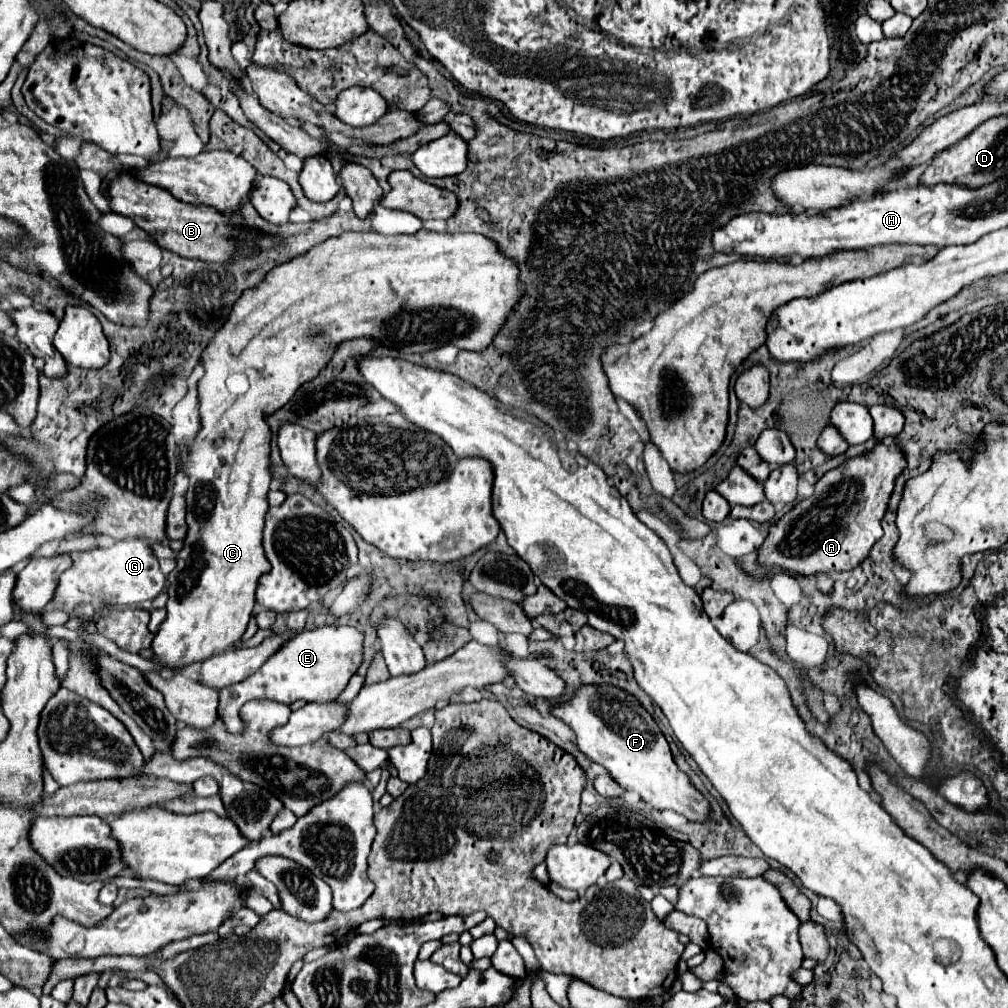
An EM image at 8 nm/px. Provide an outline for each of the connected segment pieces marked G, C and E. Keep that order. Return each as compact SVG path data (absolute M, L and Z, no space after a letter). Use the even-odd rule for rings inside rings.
M141 537L123 539L115 545L89 551L73 551L73 567L63 571L53 603L57 609L73 609L73 605L91 603L99 607L101 603L109 603L113 607L129 607L141 601L155 599L165 587L165 575L159 569L159 561L153 555L149 543Z
M425 229L413 235L389 237L379 233L341 233L289 263L277 265L257 287L245 289L223 327L201 353L205 369L205 375L197 381L201 429L187 447L187 455L179 455L179 469L189 477L185 493L187 535L183 549L177 553L177 565L167 577L167 619L153 639L153 661L167 667L205 661L239 641L247 629L259 577L269 573L269 561L261 547L265 513L269 509L267 491L271 485L271 429L265 421L267 415L287 405L303 383L313 381L343 341L369 337L405 355L427 353L443 345L483 351L491 345L523 295L525 287L519 279L517 261L503 255L493 239ZM231 373L247 375L249 391L245 395L231 395L227 391L225 381Z
M331 625L313 631L303 631L287 641L281 651L277 651L257 673L241 683L229 685L219 691L219 715L231 733L243 729L239 719L239 709L251 699L271 699L291 705L297 699L303 701L333 701L347 687L349 679L357 673L363 663L363 633L355 627Z

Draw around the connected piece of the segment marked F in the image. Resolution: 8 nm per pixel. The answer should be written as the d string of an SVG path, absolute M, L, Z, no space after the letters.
M609 683L581 685L569 701L555 703L551 715L573 729L577 749L605 767L623 789L637 791L651 807L673 809L689 821L705 821L709 817L709 801L679 771L655 719L625 689Z

